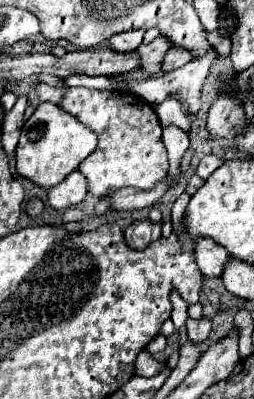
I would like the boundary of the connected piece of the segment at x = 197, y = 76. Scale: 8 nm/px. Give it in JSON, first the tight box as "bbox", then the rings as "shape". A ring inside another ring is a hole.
{"bbox":[115,55,215,115],"shape":[[[207,55],[205,59],[189,61],[185,67],[165,73],[161,77],[153,77],[153,79],[133,81],[123,75],[119,75],[115,79],[125,81],[129,85],[131,93],[139,95],[141,99],[145,99],[151,105],[159,105],[167,97],[177,97],[185,105],[185,109],[191,115],[195,115],[201,109],[201,89],[209,75],[209,65],[213,63],[213,59],[215,59],[213,55]]]}

